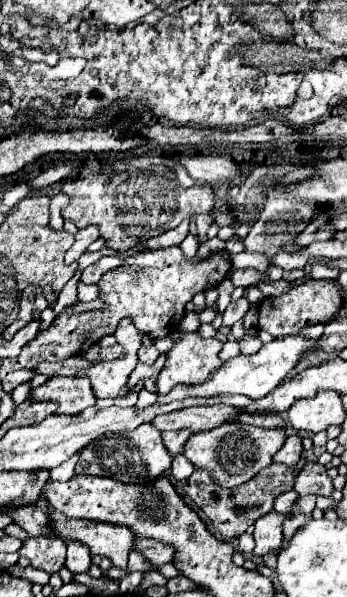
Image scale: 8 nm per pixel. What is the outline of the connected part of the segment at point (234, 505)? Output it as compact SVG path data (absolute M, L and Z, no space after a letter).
M273 463L267 469L259 471L251 481L247 481L239 487L233 487L233 489L223 489L209 479L207 471L195 469L193 475L185 481L183 491L187 497L191 497L205 511L205 515L209 517L209 521L213 523L217 533L221 533L225 539L233 539L233 537L239 537L241 533L245 533L245 529L249 525L253 525L255 519L269 513L273 509L273 499L279 493L293 489L295 475L297 475L297 471L293 467Z

